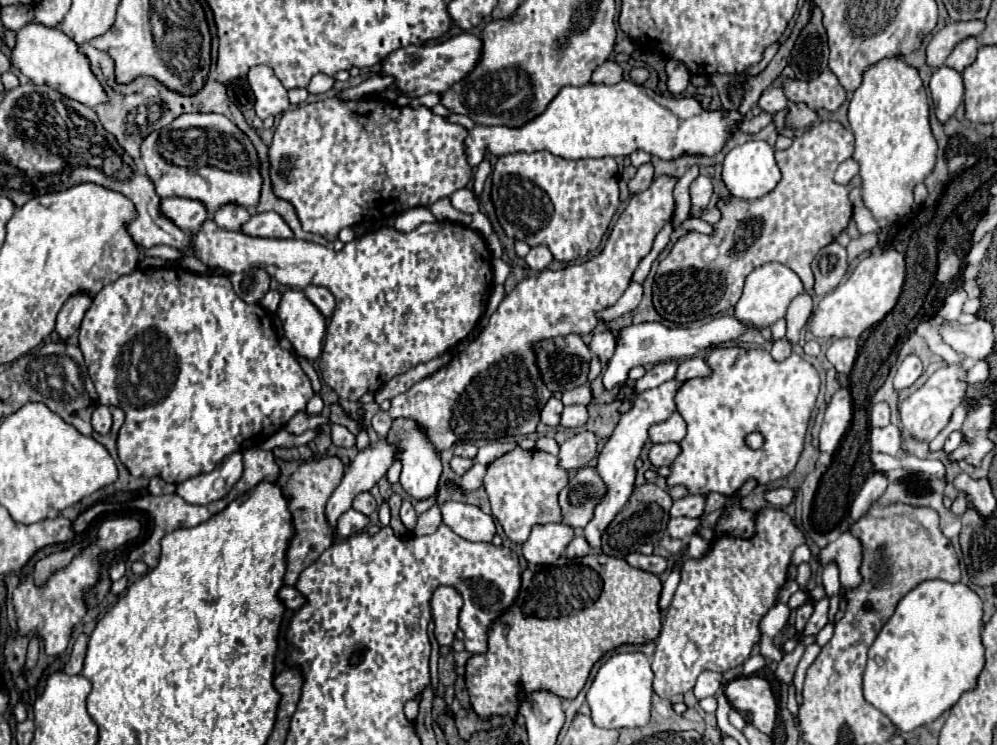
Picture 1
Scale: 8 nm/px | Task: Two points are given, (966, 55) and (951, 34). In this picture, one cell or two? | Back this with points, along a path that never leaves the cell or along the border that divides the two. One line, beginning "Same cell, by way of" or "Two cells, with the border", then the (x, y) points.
Two cells, with the border (944, 65), (952, 49), (955, 49), (955, 46), (960, 44), (960, 41), (966, 40), (968, 37), (978, 39)

